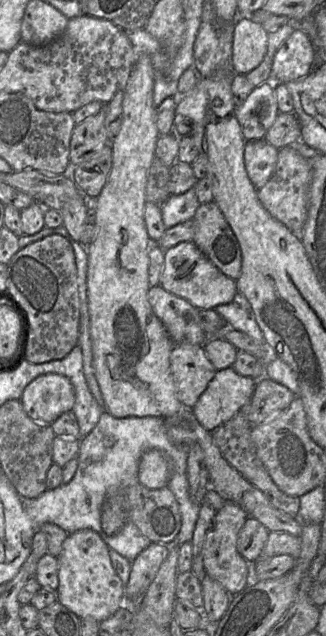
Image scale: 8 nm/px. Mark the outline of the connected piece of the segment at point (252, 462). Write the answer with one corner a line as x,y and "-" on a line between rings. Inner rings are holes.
246,404
230,420
217,429
209,432
211,432
213,441
229,465
237,470
254,487
259,489
276,509
296,518
300,509
300,498
292,497
282,492
270,477
261,460
257,456
256,447
251,438
253,427
254,425
247,418

